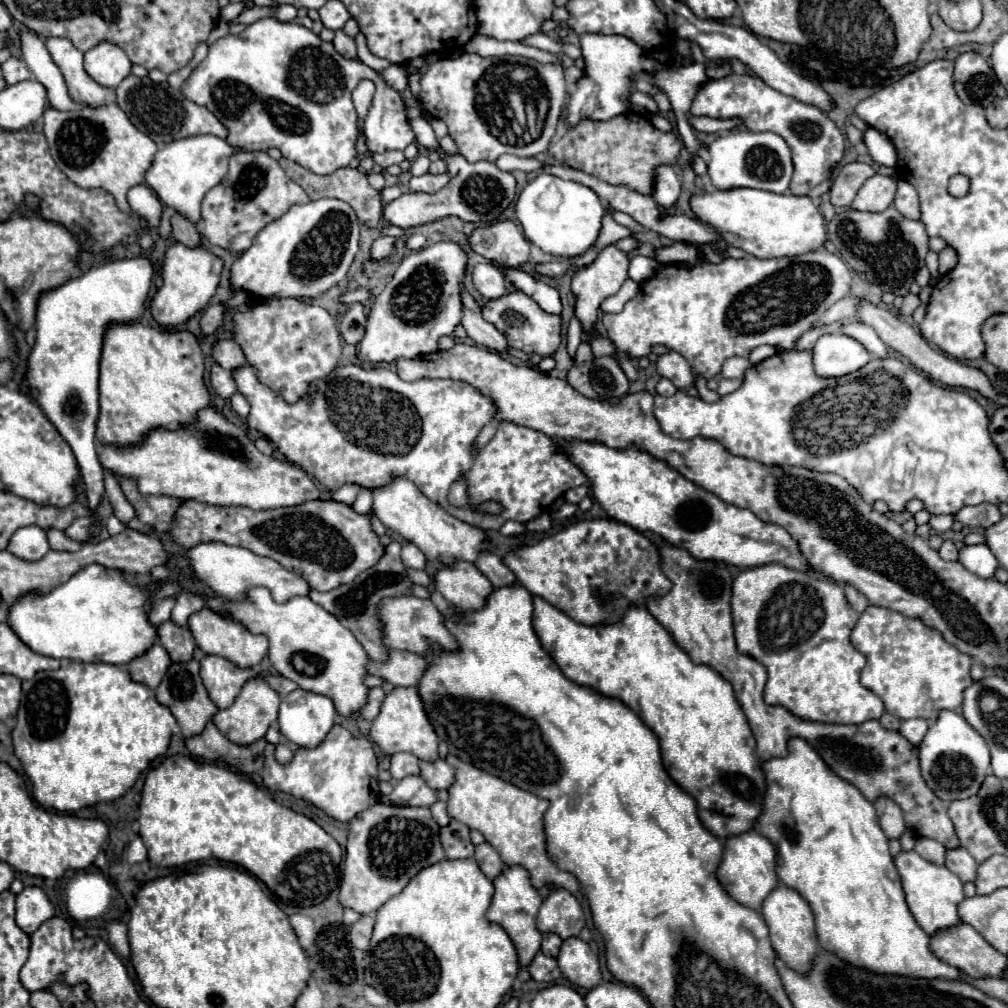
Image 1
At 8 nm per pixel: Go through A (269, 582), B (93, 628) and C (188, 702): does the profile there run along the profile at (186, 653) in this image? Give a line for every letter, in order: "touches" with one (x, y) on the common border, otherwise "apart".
A: apart
B: touches (156, 632)
C: touches (182, 662)

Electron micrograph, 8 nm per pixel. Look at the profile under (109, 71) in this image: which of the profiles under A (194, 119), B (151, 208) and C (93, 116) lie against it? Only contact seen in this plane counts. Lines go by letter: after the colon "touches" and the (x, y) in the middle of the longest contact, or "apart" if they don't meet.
A: touches (121, 82)
B: apart
C: apart

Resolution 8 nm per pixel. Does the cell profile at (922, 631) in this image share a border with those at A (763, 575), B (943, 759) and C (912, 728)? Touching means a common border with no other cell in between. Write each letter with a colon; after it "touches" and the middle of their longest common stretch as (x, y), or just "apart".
A: touches (864, 665)
B: touches (942, 711)
C: touches (917, 717)

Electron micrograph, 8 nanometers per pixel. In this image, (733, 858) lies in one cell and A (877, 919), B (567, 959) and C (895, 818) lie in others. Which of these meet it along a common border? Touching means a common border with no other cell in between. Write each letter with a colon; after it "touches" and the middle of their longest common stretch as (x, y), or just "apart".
A: touches (774, 850)
B: apart
C: apart

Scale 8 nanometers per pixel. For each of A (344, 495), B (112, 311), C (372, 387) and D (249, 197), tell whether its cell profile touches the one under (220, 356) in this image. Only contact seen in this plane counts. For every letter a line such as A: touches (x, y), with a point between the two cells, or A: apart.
A: apart
B: apart
C: touches (240, 367)
D: apart

